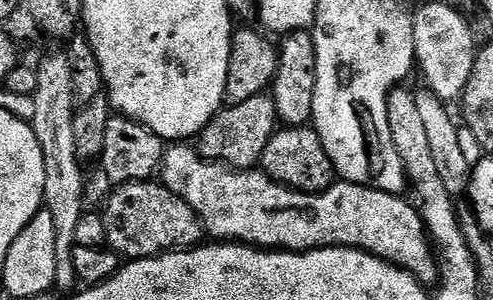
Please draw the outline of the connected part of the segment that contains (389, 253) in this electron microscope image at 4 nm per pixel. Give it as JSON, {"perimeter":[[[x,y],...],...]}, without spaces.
{"perimeter":[[[173,143],[166,148],[165,158],[161,160],[159,181],[193,208],[202,223],[204,232],[208,236],[210,233],[213,236],[210,238],[218,242],[240,243],[258,249],[290,253],[305,253],[308,249],[334,247],[362,249],[365,253],[370,253],[389,265],[404,269],[422,283],[436,282],[439,276],[439,265],[431,252],[431,242],[421,217],[404,196],[396,193],[366,189],[363,185],[353,185],[350,181],[343,180],[338,180],[327,191],[316,195],[300,193],[288,189],[278,181],[273,181],[266,173],[248,169],[230,169],[228,165],[207,161],[189,143]]]}

